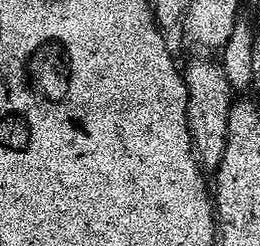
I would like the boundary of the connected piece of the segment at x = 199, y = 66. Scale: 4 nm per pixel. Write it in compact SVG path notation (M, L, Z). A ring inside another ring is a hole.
M201 59L193 61L189 66L184 66L183 76L187 87L187 119L193 140L193 154L197 156L197 164L206 174L216 174L217 168L223 163L223 154L227 151L227 119L231 117L231 107L235 94L231 83L227 83L227 71L217 59Z

